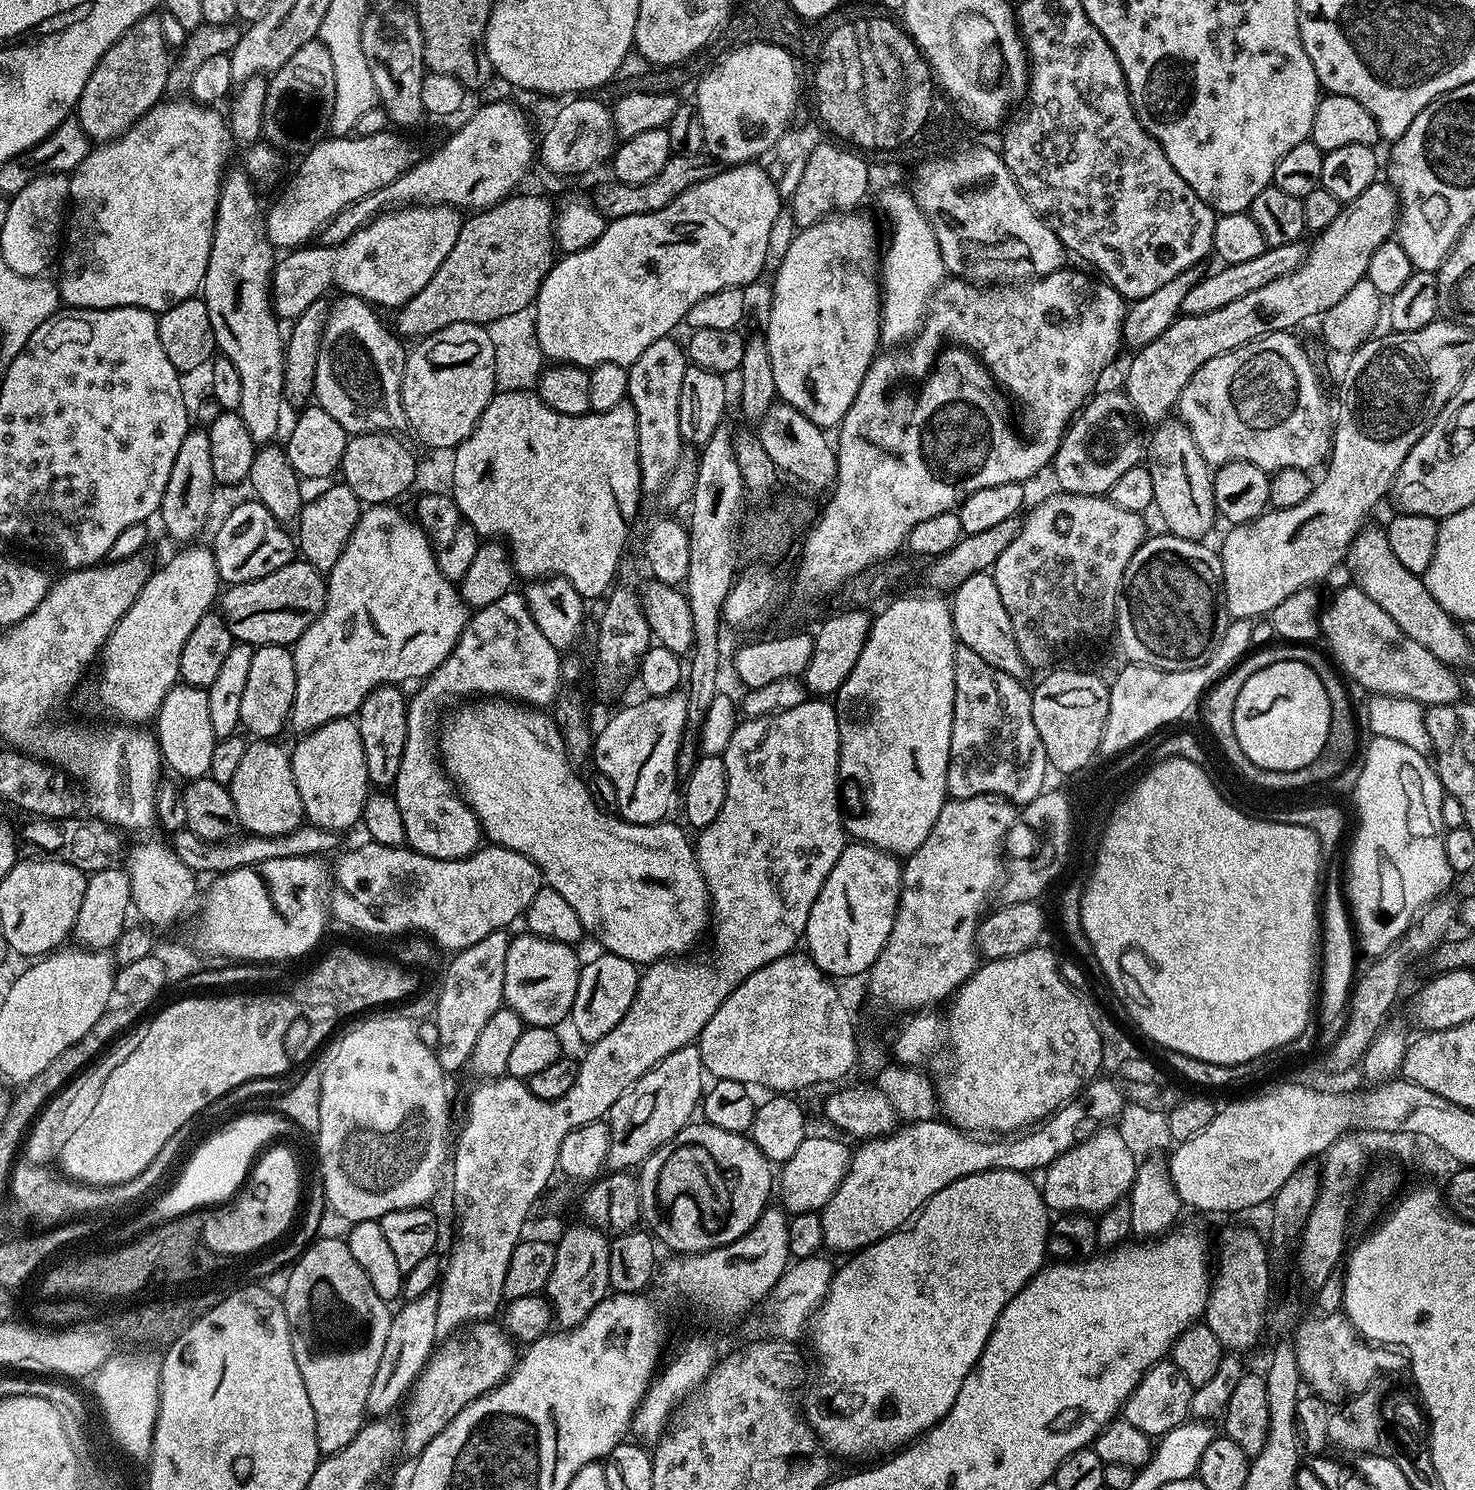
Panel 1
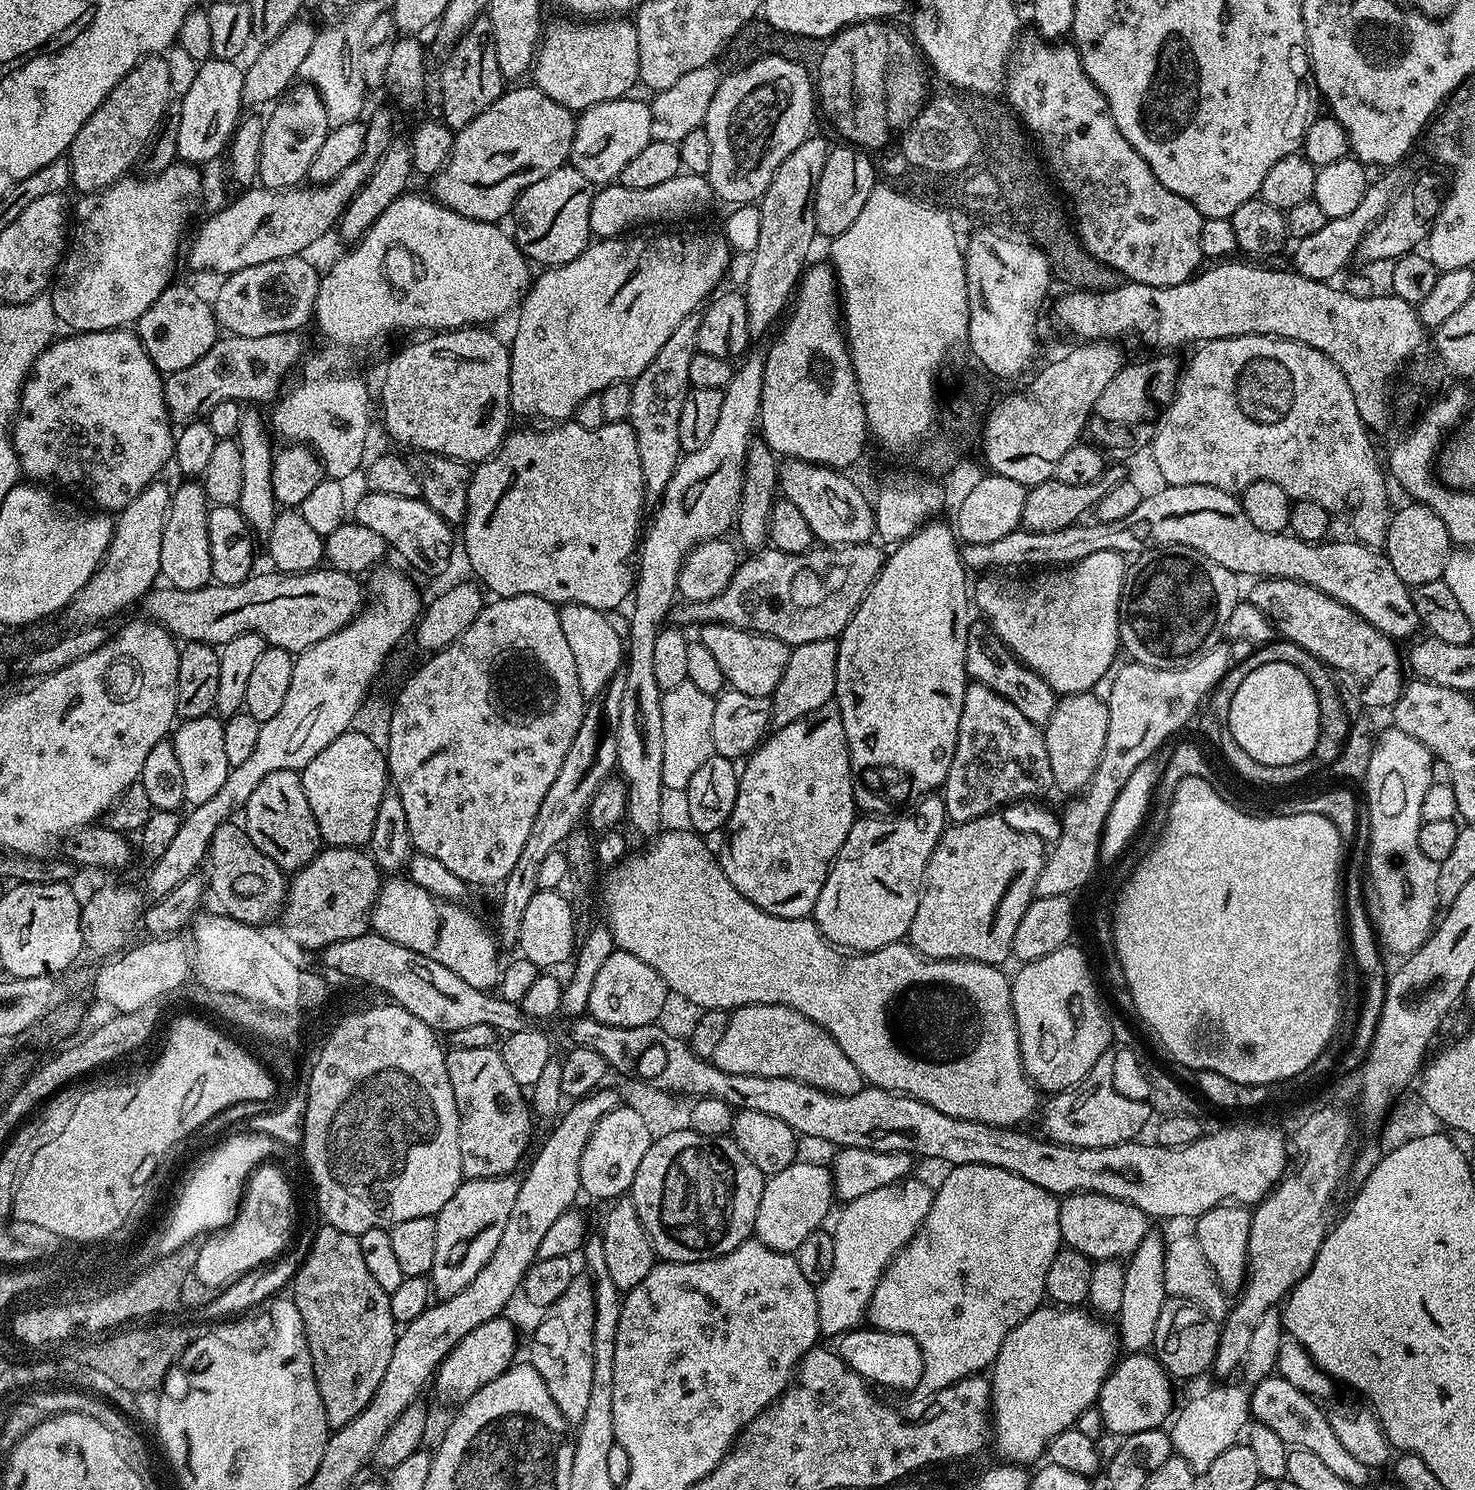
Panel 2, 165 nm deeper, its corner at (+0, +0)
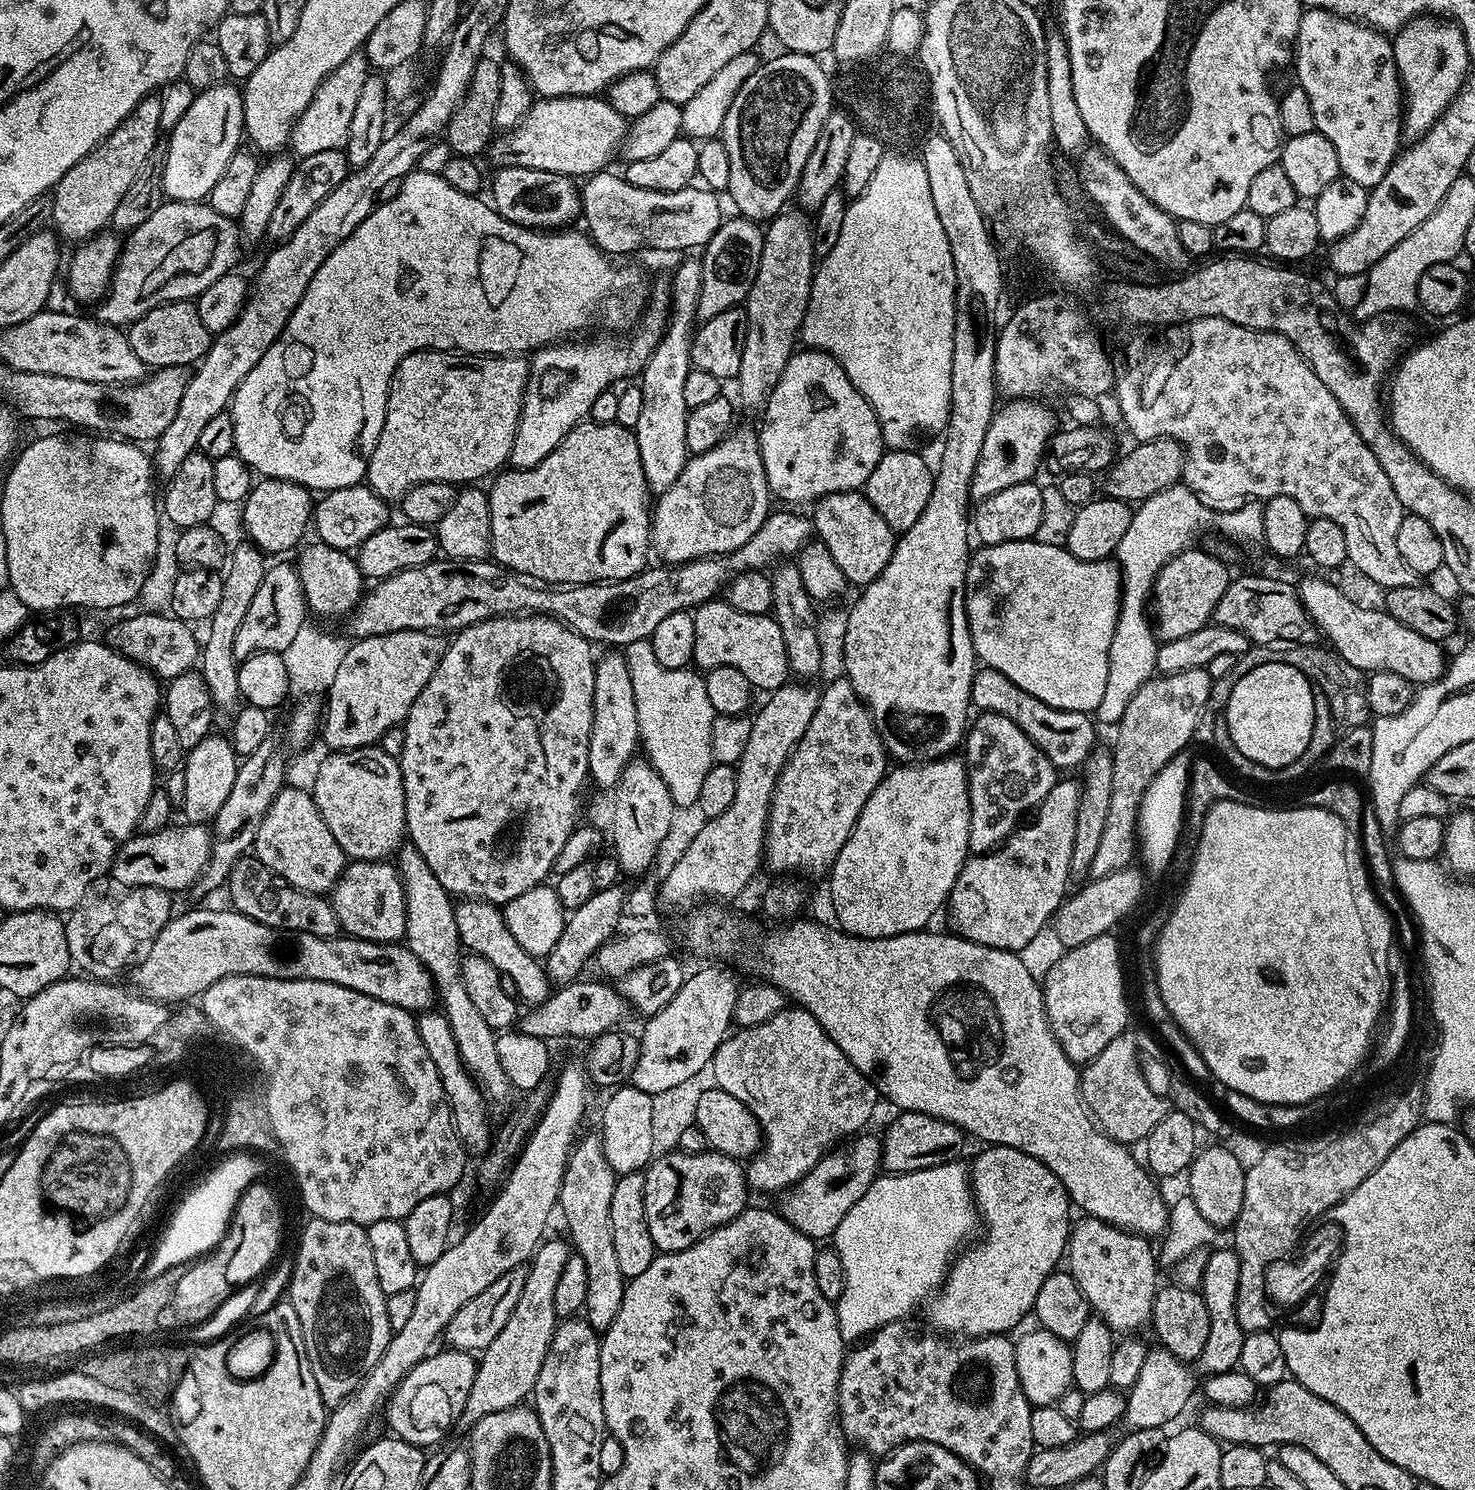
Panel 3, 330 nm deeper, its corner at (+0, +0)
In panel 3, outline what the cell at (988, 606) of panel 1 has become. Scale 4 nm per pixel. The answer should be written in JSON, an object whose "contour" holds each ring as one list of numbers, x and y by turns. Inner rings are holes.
{"contour":[[987,666,981,667,972,678,971,703,975,707,977,704,977,709,1010,718,1010,722,1014,722,1014,726,1018,726,1025,732,1030,738,1030,742,1057,770,1079,769,1084,761,1092,755,1092,750,1097,743,1097,725,1089,713,1058,710,1054,706,1034,698,1034,694,1026,694,1026,690,1014,686,1014,682,1010,682,1010,678,1006,678,1006,674]]}

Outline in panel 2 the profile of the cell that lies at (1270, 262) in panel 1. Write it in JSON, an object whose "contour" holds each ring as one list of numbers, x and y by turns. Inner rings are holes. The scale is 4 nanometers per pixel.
{"contour":[[1373,179,1369,183,1366,194,1362,194,1362,202,1358,210,1353,210,1351,214,1345,214,1342,218,1327,220,1315,234,1310,234,1310,238,1302,238,1295,241,1296,249,1292,252,1291,267,1299,276,1305,276,1311,280,1331,281,1331,276,1336,276,1348,263,1352,256,1357,255,1362,238,1368,229,1378,220,1384,219,1384,212,1389,208,1394,199,1392,184,1388,180]]}

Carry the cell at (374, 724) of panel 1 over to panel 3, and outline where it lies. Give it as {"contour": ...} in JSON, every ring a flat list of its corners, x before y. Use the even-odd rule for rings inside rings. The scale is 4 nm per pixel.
{"contour":[[411,842,405,843,396,853,394,863,400,874,406,898,406,947,422,961,432,975,439,1007,448,1020,450,1030,454,1034,454,1042,458,1042,458,1054,471,1072,473,1080,479,1084,481,1092,489,1101,504,1100,508,1092,510,1093,510,1085,502,1071,502,1065,498,1062,497,1033,490,1026,486,1026,486,1018,478,1014,478,1006,470,1002,470,994,466,994,466,986,462,983,462,945,458,922,454,922,456,909,453,897,444,889,442,882,438,882,434,870,426,866,426,858,418,854]]}

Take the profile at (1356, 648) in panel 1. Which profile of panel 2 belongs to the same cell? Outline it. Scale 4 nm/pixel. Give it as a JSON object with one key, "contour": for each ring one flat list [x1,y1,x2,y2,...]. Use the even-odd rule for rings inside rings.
{"contour":[[1260,578,1253,584,1256,585,1249,592,1247,589,1246,599,1254,606,1258,606,1258,610,1262,610,1262,614,1272,621,1273,629,1283,639,1304,647,1329,669,1337,673,1340,671,1352,675,1360,683,1360,700,1366,707,1391,709,1406,683,1406,675,1404,676,1406,668,1402,663,1402,652,1396,649,1399,648,1397,641,1382,634,1374,626,1370,626,1370,622,1363,620,1358,613,1350,610,1342,602,1330,598,1330,594,1322,594,1322,590,1309,584,1300,584,1296,580,1273,580,1271,578]]}

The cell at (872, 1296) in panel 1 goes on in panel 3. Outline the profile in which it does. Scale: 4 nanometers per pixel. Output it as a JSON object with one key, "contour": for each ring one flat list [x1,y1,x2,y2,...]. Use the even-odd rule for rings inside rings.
{"contour":[[993,1144,983,1150,985,1152,978,1153,976,1161,970,1164,970,1187,982,1228,984,1224,984,1241,977,1248,965,1247,951,1261,942,1291,932,1304,932,1324,936,1327,933,1329,944,1334,957,1332,960,1338,999,1336,1011,1333,1011,1328,1018,1327,1024,1315,1035,1309,1042,1282,1046,1282,1050,1273,1057,1271,1059,1264,1056,1263,1065,1259,1070,1235,1068,1191,1046,1165,1038,1162,1038,1158,1030,1158,1030,1154,1010,1146]]}

